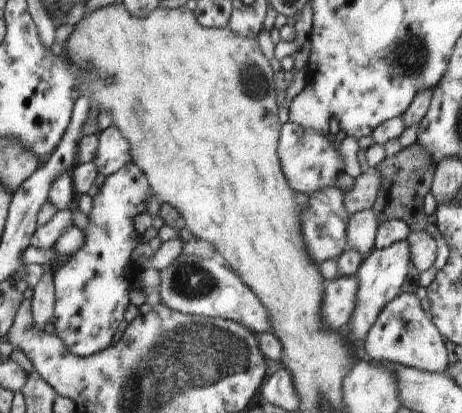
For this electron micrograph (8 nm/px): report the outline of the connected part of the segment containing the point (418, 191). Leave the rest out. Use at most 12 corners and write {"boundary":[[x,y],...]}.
{"boundary":[[415,143],[374,167],[372,207],[425,229],[424,197],[437,162]]}

